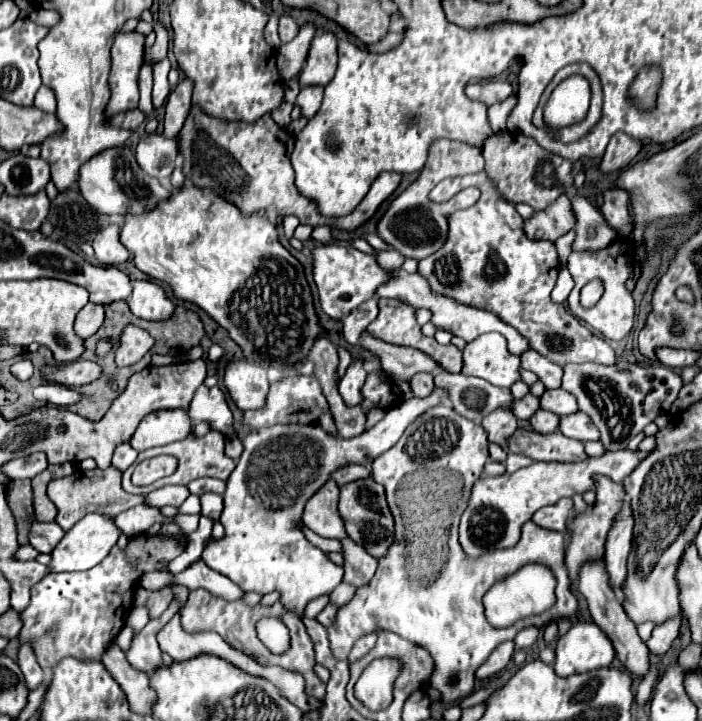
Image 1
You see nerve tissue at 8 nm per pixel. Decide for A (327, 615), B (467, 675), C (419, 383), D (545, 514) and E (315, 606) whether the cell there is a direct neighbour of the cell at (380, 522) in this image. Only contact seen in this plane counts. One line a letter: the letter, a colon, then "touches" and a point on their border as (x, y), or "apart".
A: apart
B: touches (389, 511)
C: apart
D: apart
E: apart

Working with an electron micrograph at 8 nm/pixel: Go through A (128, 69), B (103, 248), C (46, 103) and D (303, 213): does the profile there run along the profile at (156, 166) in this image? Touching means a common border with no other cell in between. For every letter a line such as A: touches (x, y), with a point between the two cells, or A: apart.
A: apart
B: apart
C: apart
D: touches (177, 149)

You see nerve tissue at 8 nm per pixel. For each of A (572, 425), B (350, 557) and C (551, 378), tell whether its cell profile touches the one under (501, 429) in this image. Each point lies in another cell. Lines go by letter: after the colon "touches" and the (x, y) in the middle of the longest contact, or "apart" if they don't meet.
A: apart
B: apart
C: apart

